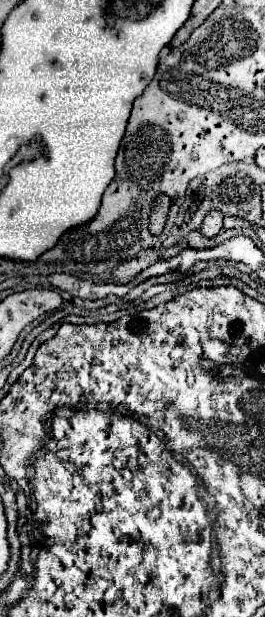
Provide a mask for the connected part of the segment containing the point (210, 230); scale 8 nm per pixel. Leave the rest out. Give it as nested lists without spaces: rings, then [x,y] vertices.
[[[211,210],[211,214],[207,214],[203,226],[201,226],[201,234],[207,238],[213,238],[215,234],[219,234],[223,228],[223,214],[217,210]]]

